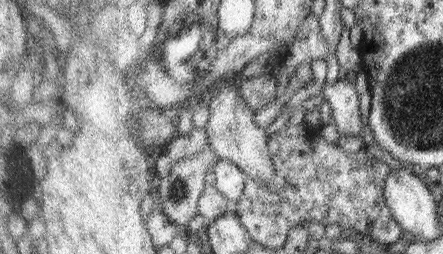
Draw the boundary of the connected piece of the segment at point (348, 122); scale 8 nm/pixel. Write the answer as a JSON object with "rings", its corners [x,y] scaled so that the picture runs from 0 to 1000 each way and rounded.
{"rings":[[[772,299],[756,331],[731,331],[727,366],[747,417],[758,512],[774,535],[810,535],[819,520],[819,465],[801,331]]]}

